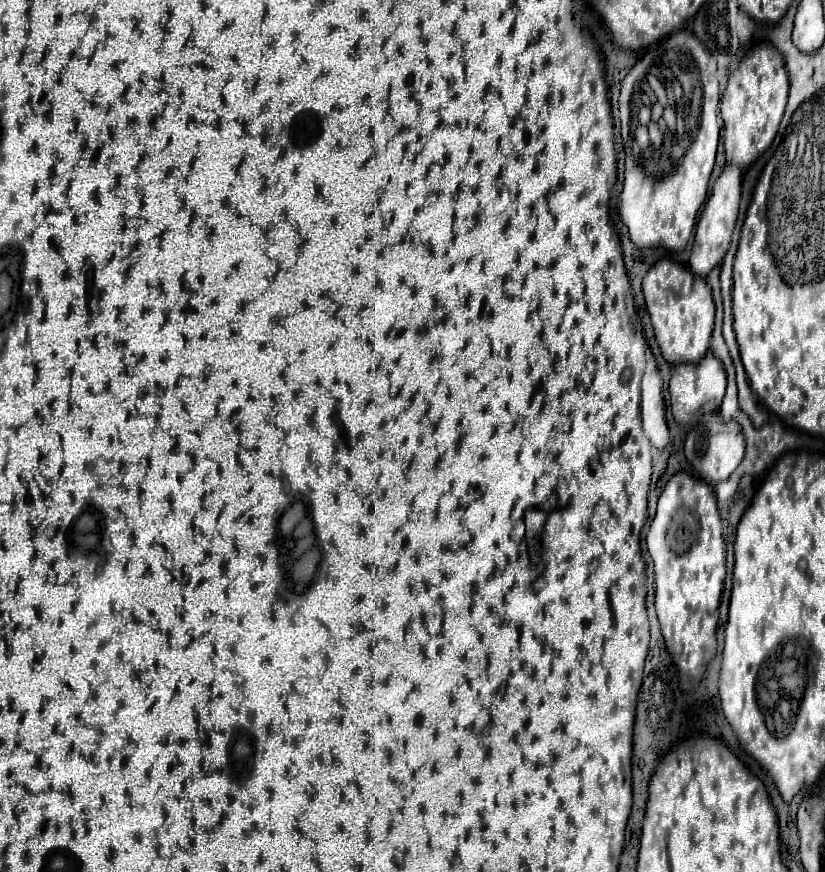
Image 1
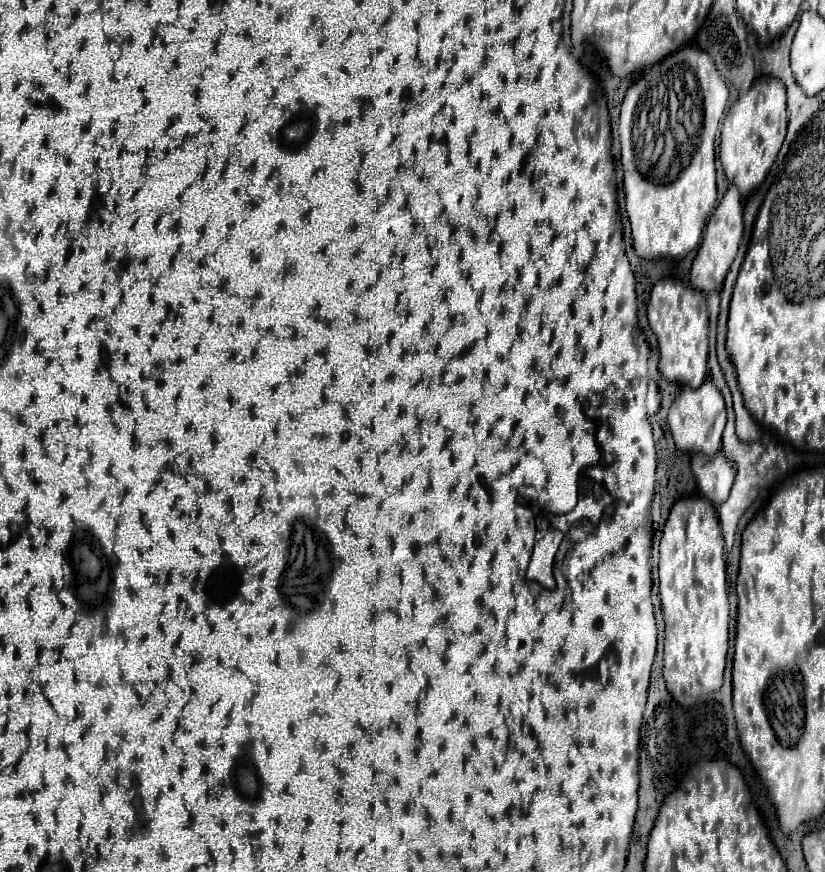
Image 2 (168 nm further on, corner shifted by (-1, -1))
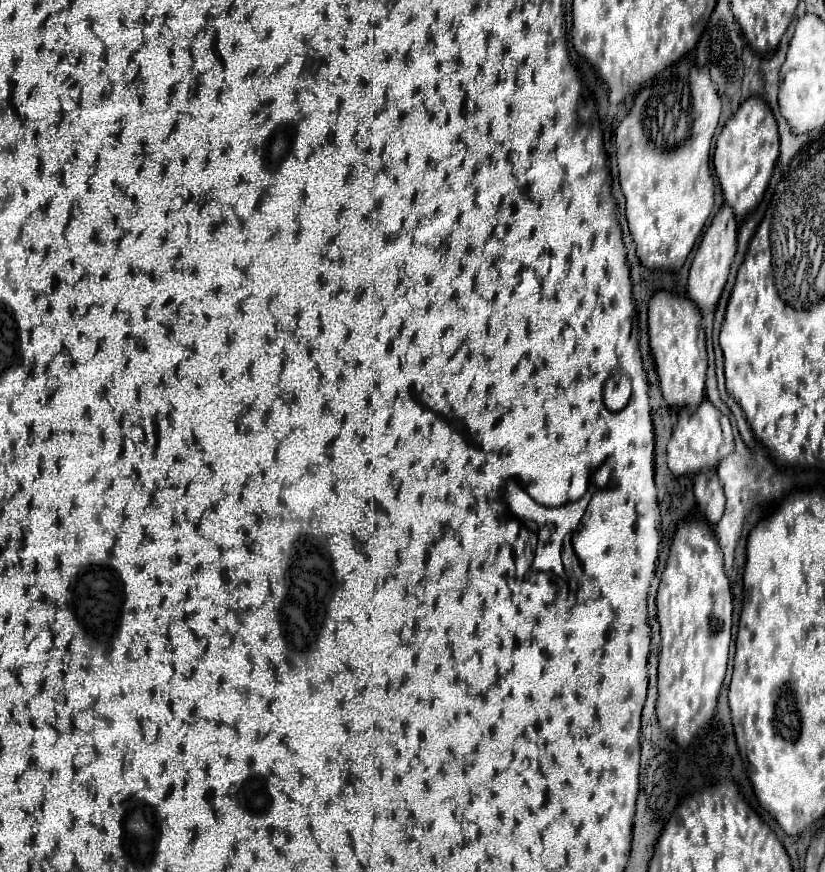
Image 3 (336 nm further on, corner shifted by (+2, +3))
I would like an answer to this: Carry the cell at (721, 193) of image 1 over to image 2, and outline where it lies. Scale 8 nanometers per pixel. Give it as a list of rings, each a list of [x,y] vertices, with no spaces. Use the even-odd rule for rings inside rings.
[[[731,185],[727,189],[725,197],[721,199],[719,207],[715,209],[715,213],[709,217],[709,221],[705,225],[703,241],[701,241],[701,247],[693,261],[693,267],[691,267],[691,287],[693,289],[701,289],[701,291],[721,289],[723,279],[737,255],[741,237],[743,237],[743,203],[741,203],[741,195],[739,195],[737,187]]]

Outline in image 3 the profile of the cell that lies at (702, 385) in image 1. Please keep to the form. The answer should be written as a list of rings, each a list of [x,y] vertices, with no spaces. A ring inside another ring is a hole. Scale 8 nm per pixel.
[[[706,399],[690,411],[688,407],[682,407],[678,411],[678,421],[672,431],[670,443],[668,443],[668,469],[678,475],[694,475],[702,469],[714,469],[718,467],[720,459],[732,451],[732,429],[726,415],[722,415],[712,403],[706,403]]]

